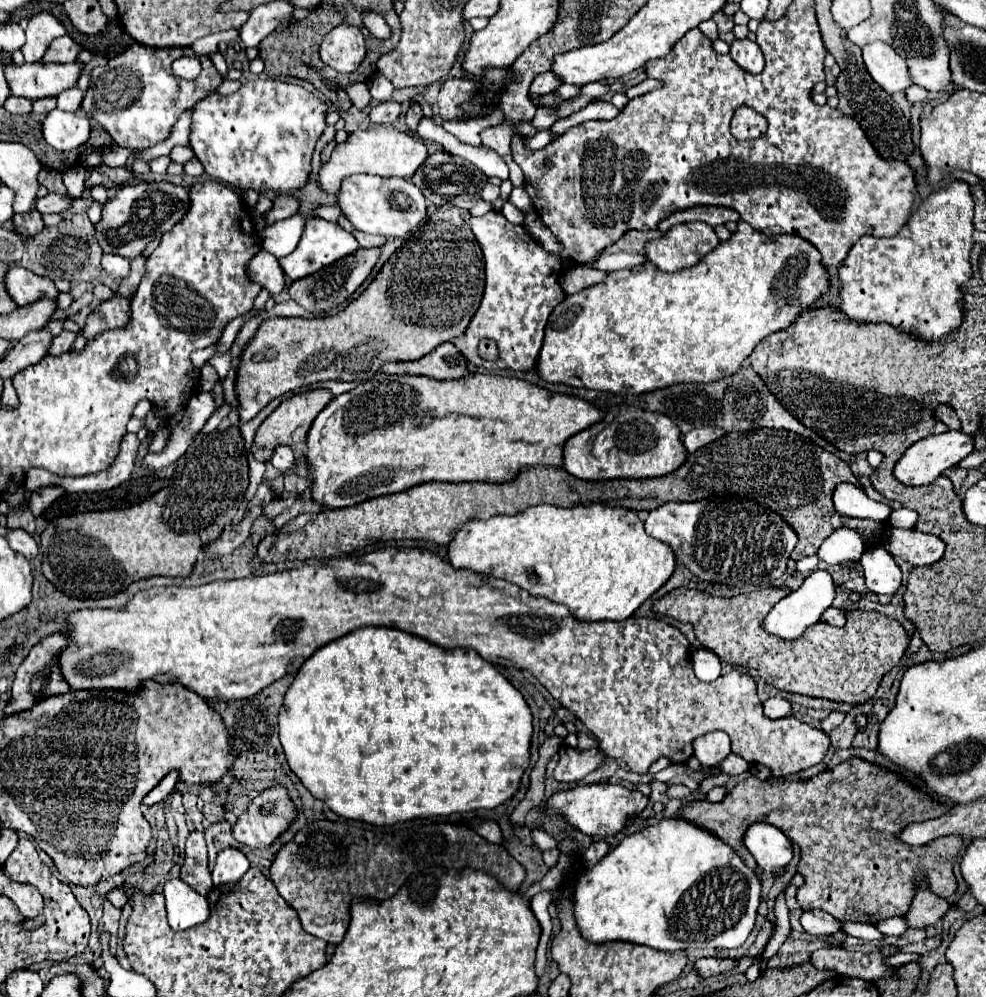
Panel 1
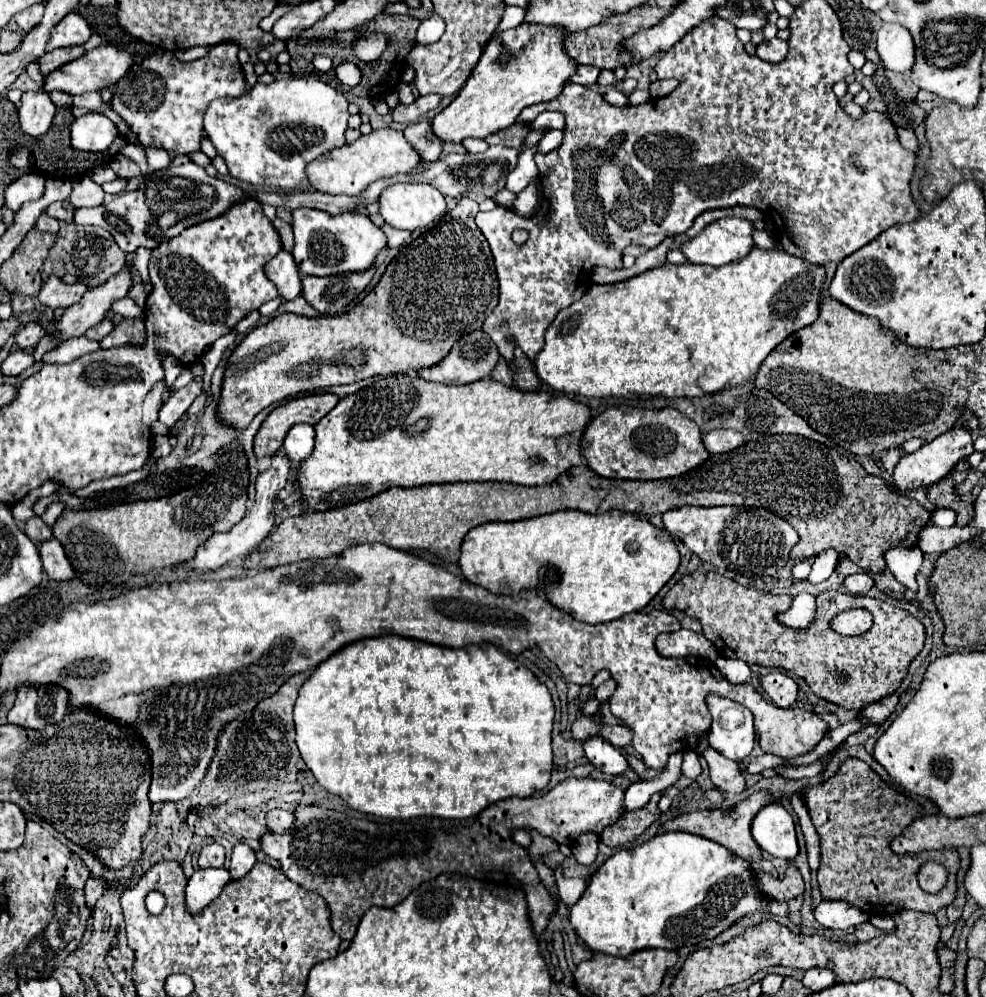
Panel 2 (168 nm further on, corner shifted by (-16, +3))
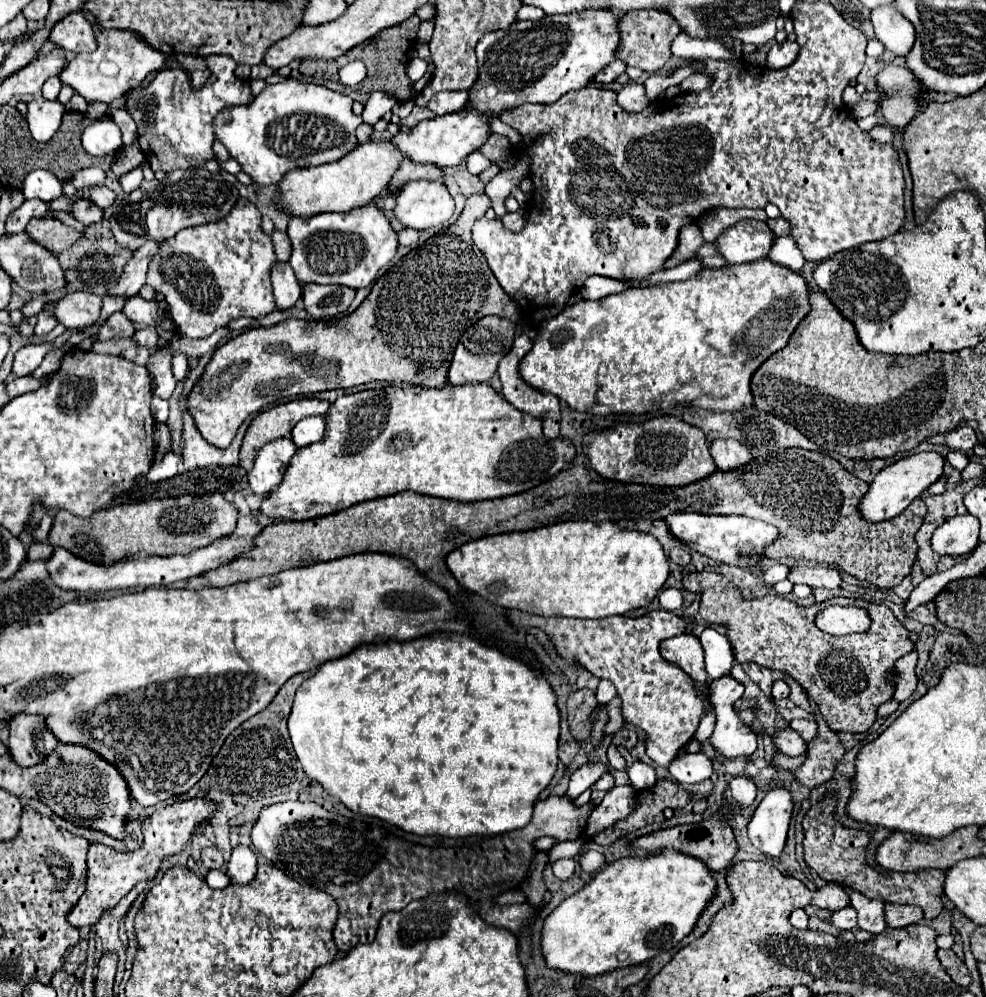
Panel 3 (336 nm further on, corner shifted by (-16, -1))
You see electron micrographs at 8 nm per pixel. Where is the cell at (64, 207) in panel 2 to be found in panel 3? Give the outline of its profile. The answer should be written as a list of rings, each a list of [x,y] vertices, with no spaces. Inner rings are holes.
[[[82,198],[74,204],[74,210],[72,210],[74,218],[80,220],[84,226],[90,226],[90,224],[96,224],[96,222],[102,222],[104,218],[104,210],[102,208],[96,208],[96,204],[90,204],[90,200]]]

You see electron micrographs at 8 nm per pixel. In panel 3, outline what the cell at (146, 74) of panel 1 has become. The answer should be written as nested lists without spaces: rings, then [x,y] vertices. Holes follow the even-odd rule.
[[[208,56],[206,64],[212,72],[212,78],[198,90],[192,88],[184,70],[164,68],[156,74],[150,86],[140,86],[128,92],[126,110],[140,128],[138,140],[154,172],[200,168],[204,162],[212,160],[212,142],[216,138],[212,130],[214,116],[224,108],[244,106],[254,100],[250,86],[234,76],[236,62],[230,56]]]

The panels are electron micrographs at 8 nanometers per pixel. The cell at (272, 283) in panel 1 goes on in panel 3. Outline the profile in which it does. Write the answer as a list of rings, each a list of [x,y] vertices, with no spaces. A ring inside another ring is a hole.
[[[276,262],[272,266],[272,286],[278,310],[290,310],[302,296],[302,286],[296,280],[294,270],[290,268],[288,262]]]

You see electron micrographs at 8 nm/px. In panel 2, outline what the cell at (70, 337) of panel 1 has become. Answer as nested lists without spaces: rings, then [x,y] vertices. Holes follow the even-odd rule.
[[[102,320],[100,324],[96,324],[96,326],[88,328],[86,338],[90,338],[90,340],[98,340],[98,342],[100,342],[102,338],[106,338],[106,336],[112,332],[112,328],[114,328],[112,320]]]

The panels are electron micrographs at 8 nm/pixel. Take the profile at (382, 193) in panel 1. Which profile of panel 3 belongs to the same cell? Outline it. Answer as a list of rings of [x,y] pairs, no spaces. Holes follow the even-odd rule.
[[[416,180],[408,182],[396,196],[396,218],[416,230],[444,226],[454,214],[454,198],[444,182]]]

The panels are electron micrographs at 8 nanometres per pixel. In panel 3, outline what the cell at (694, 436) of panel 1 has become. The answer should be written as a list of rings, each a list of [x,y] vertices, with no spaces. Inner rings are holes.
[[[714,440],[710,446],[710,452],[718,470],[722,472],[742,468],[742,464],[748,464],[752,460],[752,454],[748,452],[748,448],[736,440]]]

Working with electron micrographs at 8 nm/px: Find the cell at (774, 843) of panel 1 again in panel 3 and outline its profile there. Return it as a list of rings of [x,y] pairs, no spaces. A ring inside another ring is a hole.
[[[784,788],[770,790],[756,806],[748,822],[750,842],[764,854],[778,858],[786,844],[788,824],[792,818],[792,794]]]

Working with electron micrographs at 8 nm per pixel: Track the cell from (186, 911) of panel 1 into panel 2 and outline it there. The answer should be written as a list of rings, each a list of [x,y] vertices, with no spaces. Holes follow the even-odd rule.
[[[208,868],[196,870],[186,884],[186,908],[192,916],[198,916],[216,896],[220,896],[222,888],[230,882],[230,874],[226,868]]]

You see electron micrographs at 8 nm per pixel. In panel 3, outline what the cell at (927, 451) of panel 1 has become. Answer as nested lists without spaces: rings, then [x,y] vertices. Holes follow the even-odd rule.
[[[938,452],[912,454],[886,466],[884,470],[876,474],[868,492],[860,500],[858,504],[860,516],[868,522],[882,522],[882,520],[890,520],[898,516],[914,498],[918,498],[930,484],[934,484],[942,476],[942,466],[944,466],[944,458]]]

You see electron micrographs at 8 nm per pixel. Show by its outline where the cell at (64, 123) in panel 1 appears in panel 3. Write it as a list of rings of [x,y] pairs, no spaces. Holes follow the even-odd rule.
[[[98,120],[82,132],[82,146],[92,156],[106,156],[122,148],[122,132],[112,120]]]

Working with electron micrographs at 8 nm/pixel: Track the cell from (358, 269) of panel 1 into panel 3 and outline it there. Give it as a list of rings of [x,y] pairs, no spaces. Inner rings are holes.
[[[304,284],[302,300],[306,304],[306,312],[314,320],[332,320],[346,312],[352,304],[356,290],[344,286],[320,286],[320,284]]]

